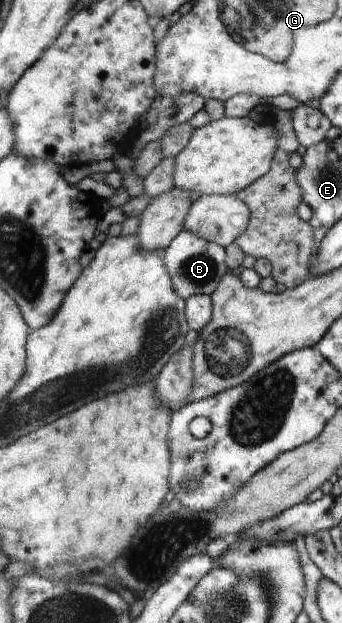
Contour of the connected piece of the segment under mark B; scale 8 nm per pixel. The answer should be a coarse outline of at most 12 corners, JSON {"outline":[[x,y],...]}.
{"outline":[[191,230],[164,260],[185,299],[211,295],[229,271],[225,248]]}

